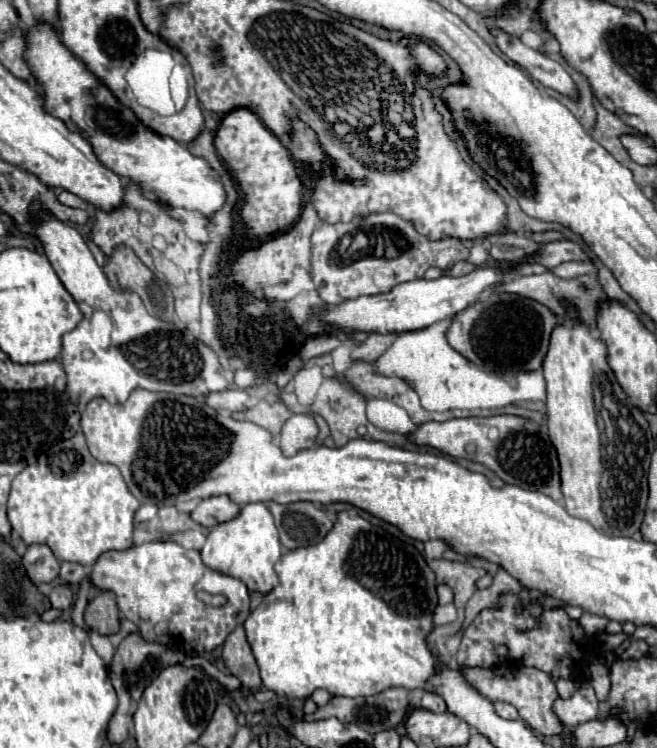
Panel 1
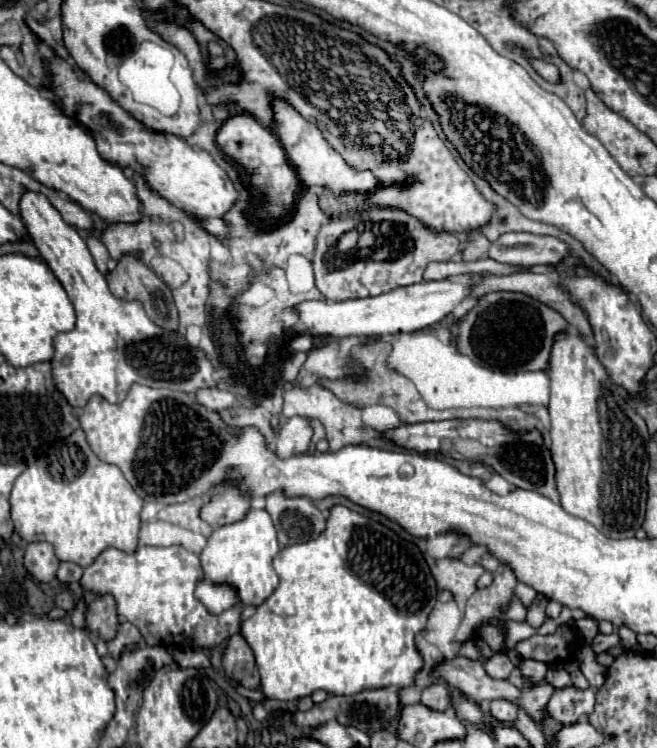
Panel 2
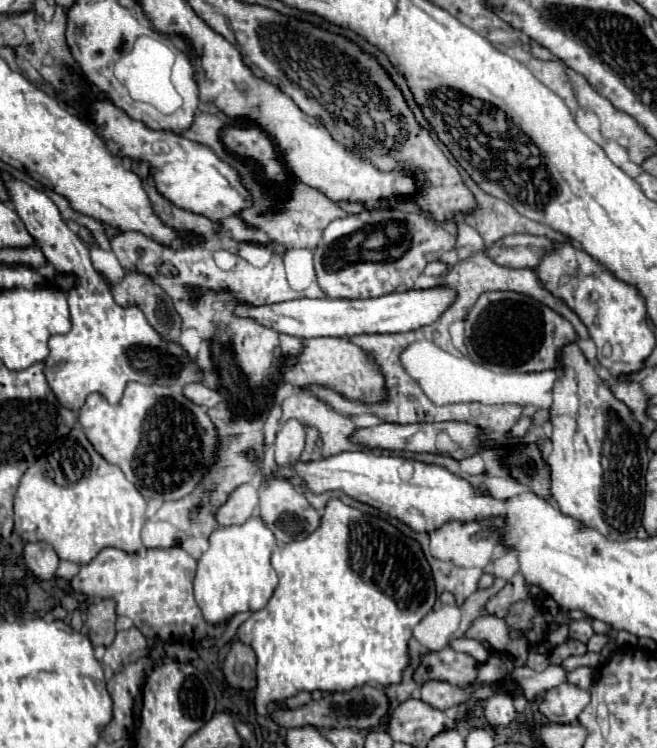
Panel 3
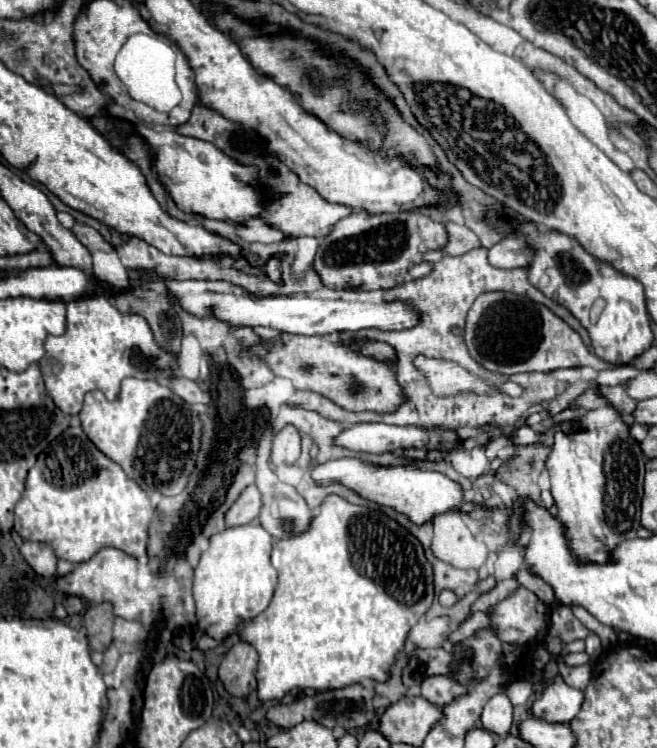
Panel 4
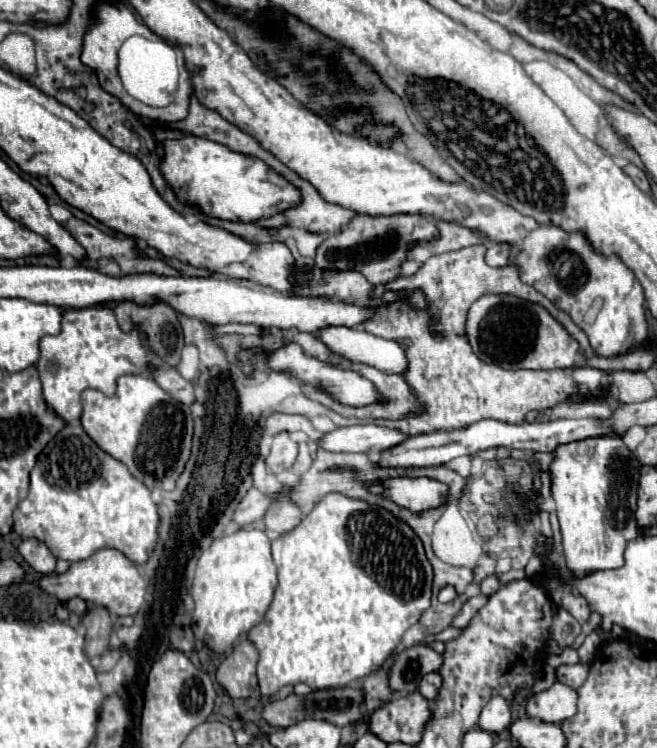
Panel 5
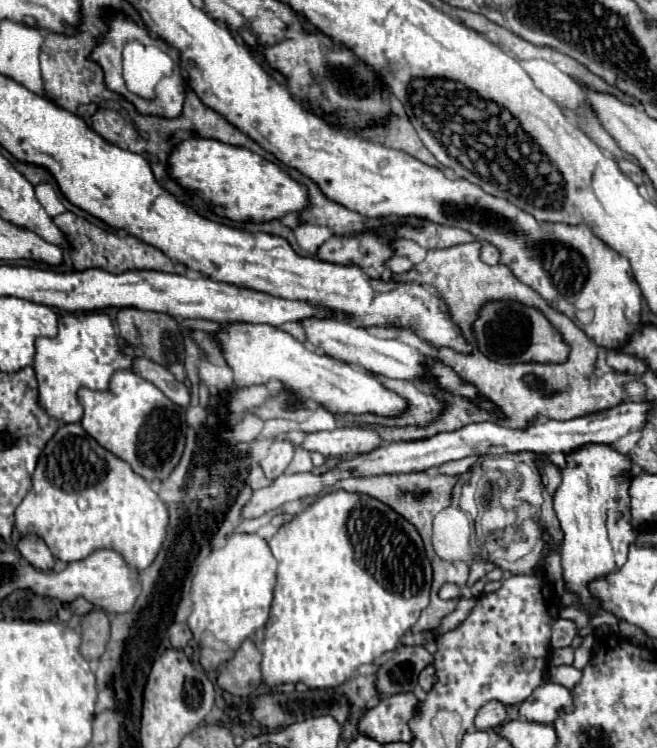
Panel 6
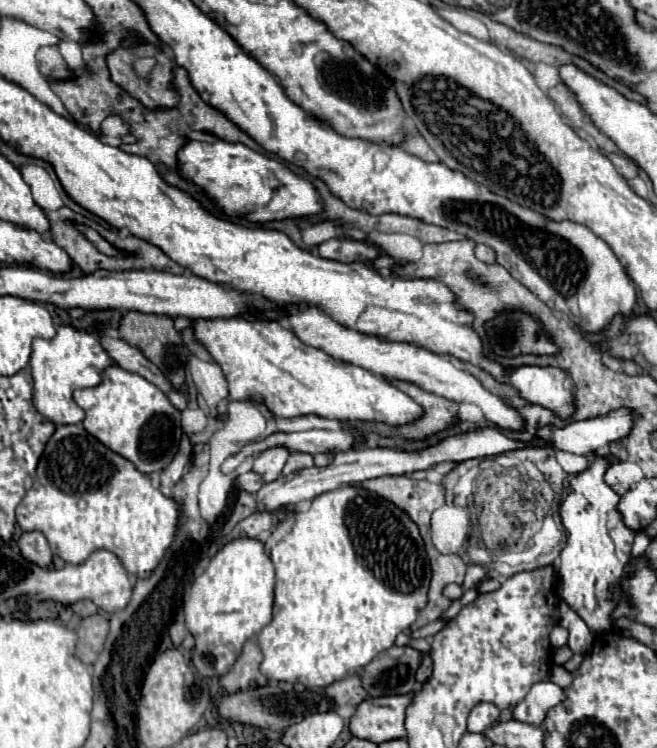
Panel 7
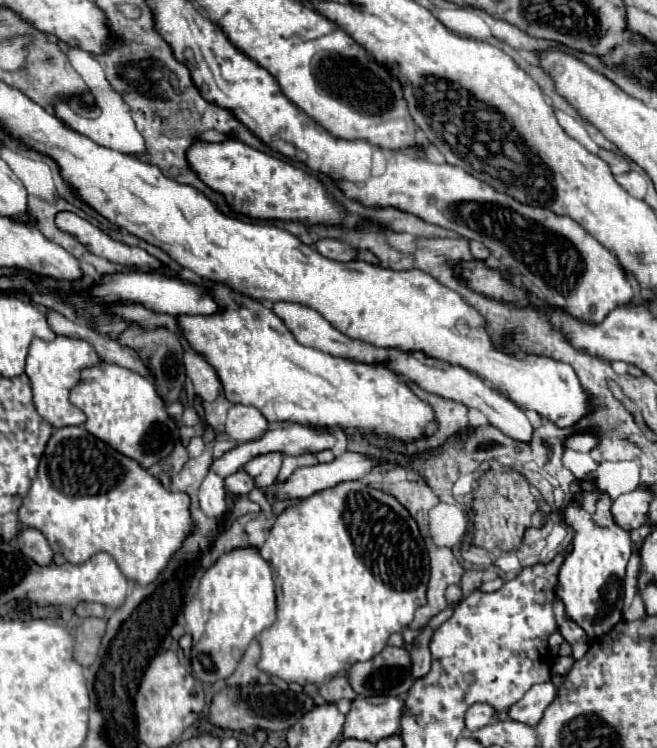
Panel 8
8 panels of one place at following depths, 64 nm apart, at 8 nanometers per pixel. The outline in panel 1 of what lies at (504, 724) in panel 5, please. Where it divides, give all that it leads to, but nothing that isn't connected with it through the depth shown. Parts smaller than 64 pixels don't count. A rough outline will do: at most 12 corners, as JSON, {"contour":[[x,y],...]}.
{"contour":[[494,702],[496,714],[516,720],[518,712],[512,704]]}

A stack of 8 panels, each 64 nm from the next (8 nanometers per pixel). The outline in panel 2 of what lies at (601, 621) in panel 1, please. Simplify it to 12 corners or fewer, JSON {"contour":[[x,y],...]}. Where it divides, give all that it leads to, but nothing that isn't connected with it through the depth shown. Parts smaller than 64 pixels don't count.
{"contour":[[590,616],[576,620],[586,642],[598,634],[598,622]]}

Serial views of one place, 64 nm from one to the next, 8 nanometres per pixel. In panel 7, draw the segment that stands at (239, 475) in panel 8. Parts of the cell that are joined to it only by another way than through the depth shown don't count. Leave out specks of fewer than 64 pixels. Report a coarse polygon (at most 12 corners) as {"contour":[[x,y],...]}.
{"contour":[[256,472],[240,474],[238,486],[256,492],[264,480]]}

